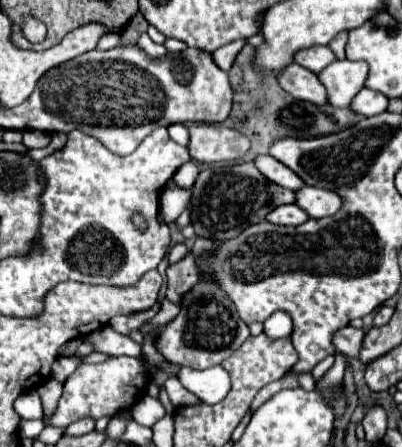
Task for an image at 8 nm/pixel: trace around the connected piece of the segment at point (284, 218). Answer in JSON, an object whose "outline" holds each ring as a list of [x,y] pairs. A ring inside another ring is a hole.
{"outline":[[[285,204],[275,208],[275,212],[271,212],[271,216],[267,216],[269,222],[273,224],[283,224],[283,226],[299,226],[309,218],[309,214],[299,208],[297,204]]]}

